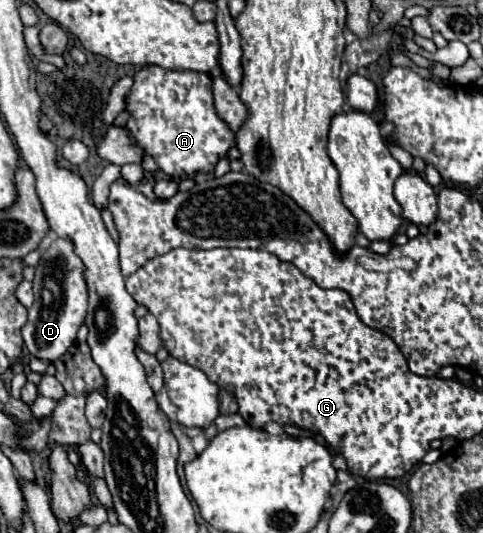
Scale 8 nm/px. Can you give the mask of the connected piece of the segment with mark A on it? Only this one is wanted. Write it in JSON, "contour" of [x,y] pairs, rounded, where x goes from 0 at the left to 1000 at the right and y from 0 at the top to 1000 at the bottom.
{"contour":[[[313,122],[284,133],[275,148],[280,159],[263,178],[263,208],[271,208],[263,242],[296,283],[358,336],[441,321],[449,298],[487,272],[487,250],[445,212],[437,144],[412,133],[346,133]]]}

